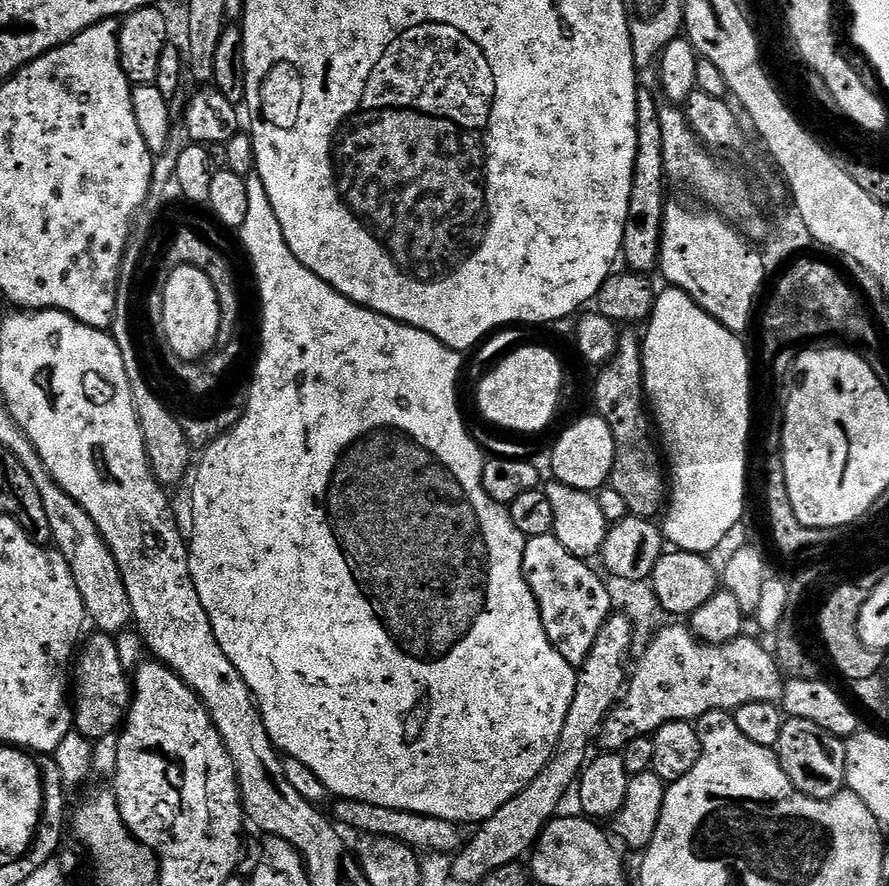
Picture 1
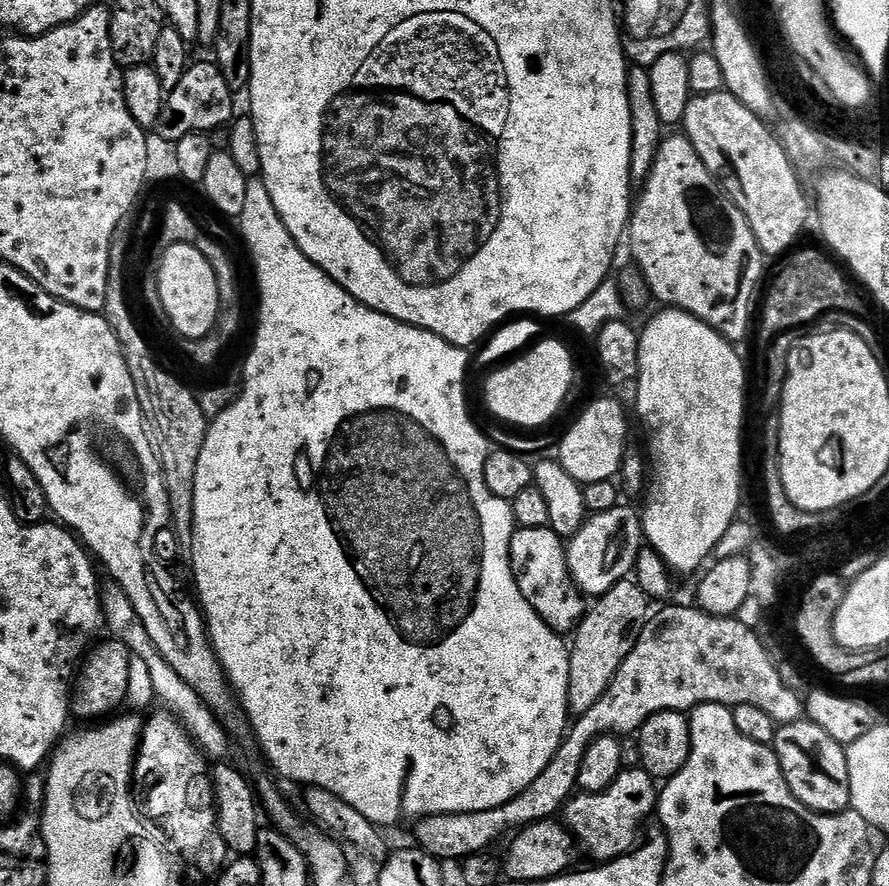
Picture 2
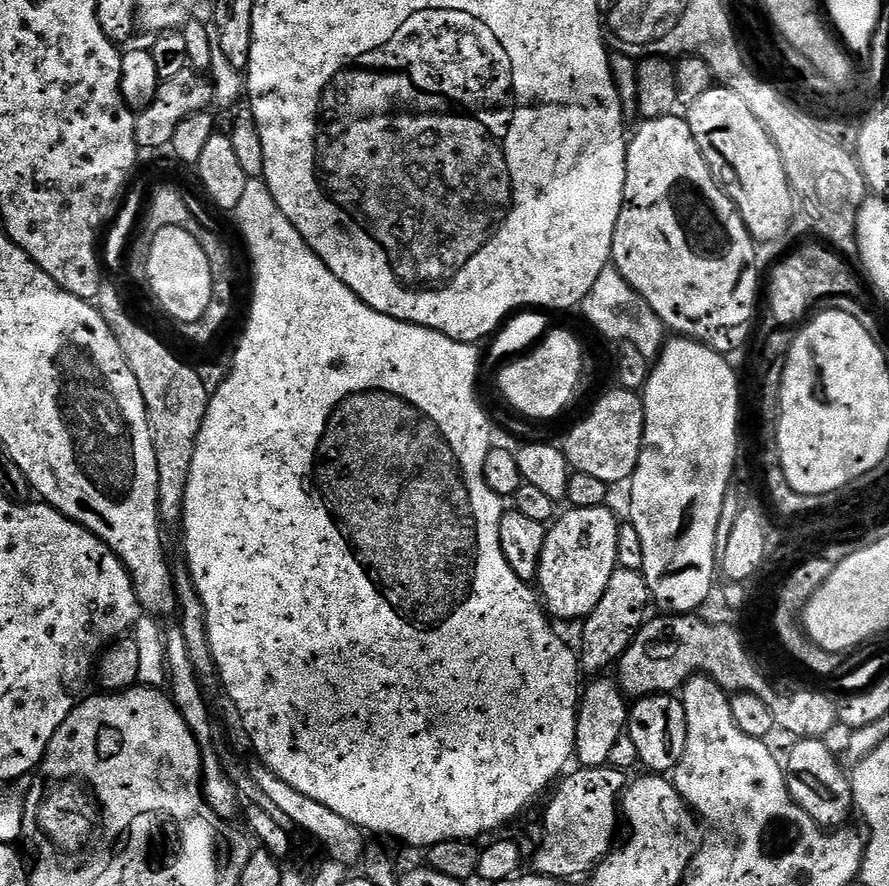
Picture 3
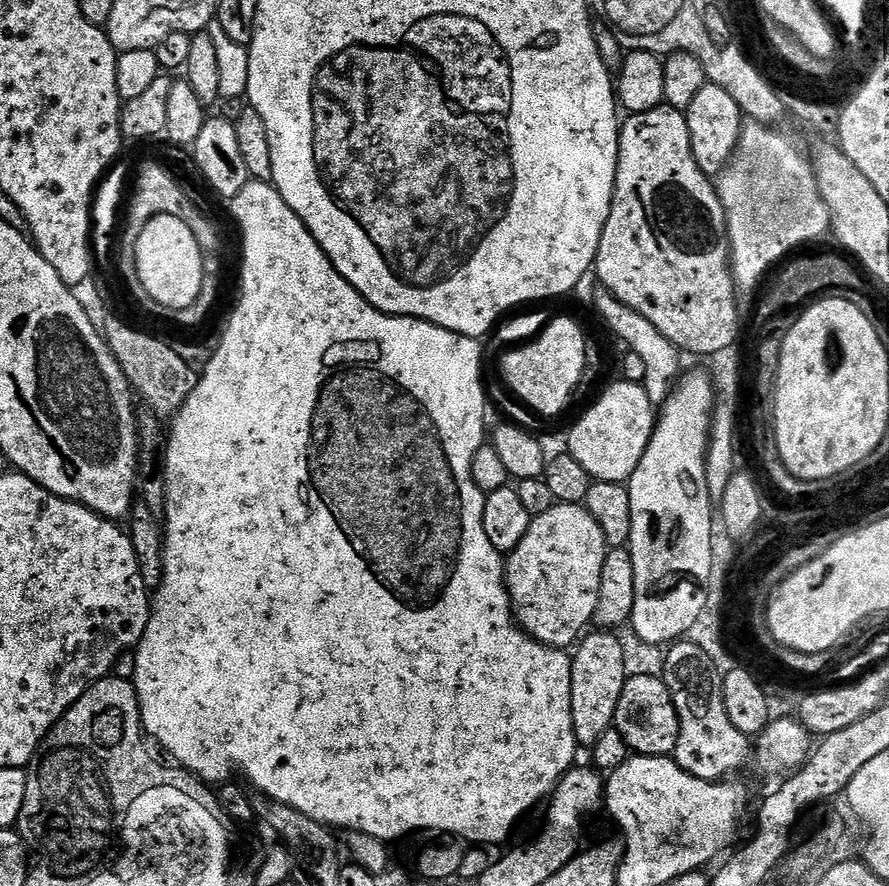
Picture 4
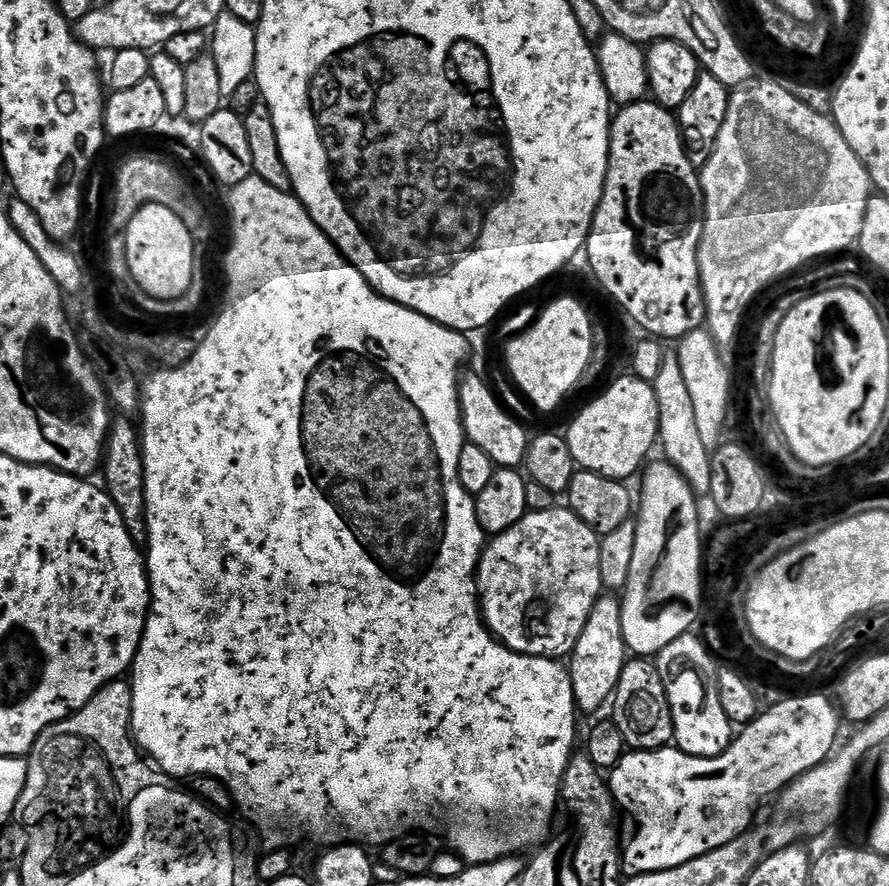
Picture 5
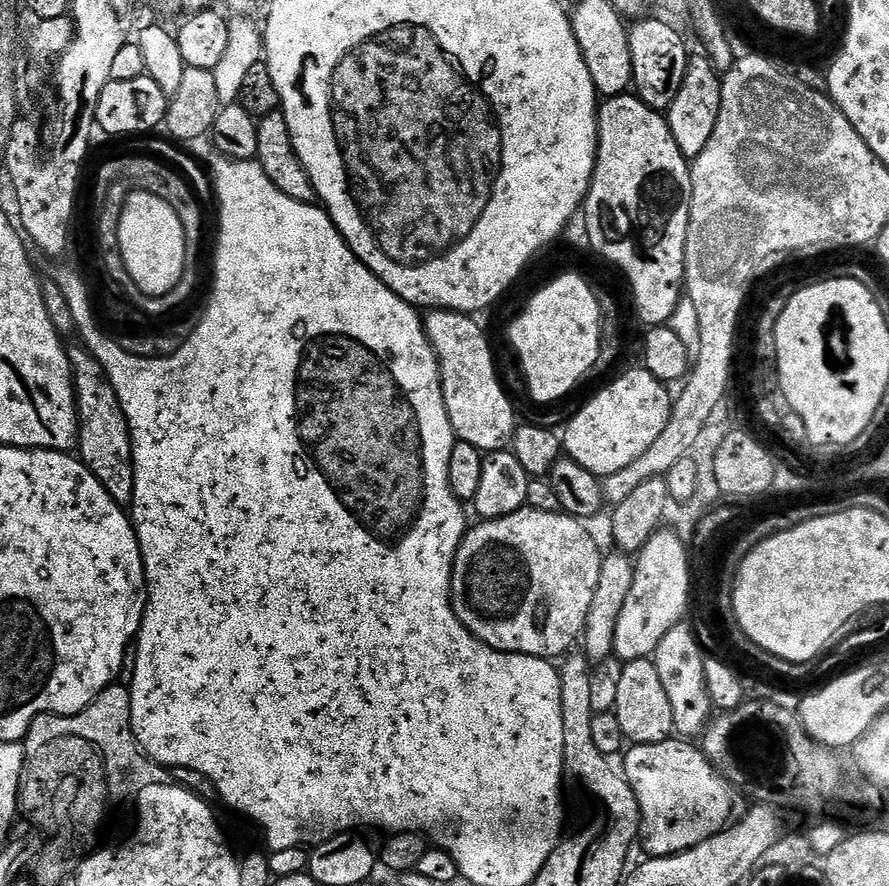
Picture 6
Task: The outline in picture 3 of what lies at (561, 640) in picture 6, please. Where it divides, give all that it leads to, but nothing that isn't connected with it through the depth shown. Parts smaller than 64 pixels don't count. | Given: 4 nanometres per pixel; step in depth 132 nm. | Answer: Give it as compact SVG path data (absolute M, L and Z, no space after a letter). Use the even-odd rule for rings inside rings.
M608 506L590 510L569 507L568 513L565 516L557 515L545 531L535 583L540 584L538 596L549 617L557 621L560 619L580 622L592 613L598 602L602 602L602 594L606 594L606 586L610 583L610 574L614 574L618 567L618 534L621 521L616 520L615 514L610 509Z

